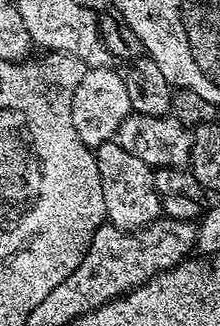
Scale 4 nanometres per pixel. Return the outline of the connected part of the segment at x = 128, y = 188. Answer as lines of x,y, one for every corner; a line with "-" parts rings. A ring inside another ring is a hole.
118,139
106,140
104,144
94,149
95,161
97,162
97,174
101,174
101,198
106,219
118,228
138,230
146,224
152,224
161,216
161,199
154,188
154,171
151,165
141,162
137,154
131,154
121,146

